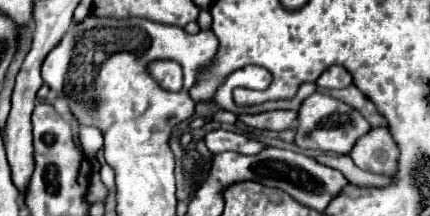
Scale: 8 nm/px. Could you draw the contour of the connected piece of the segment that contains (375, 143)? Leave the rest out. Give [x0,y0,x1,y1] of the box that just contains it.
[349,128,398,176]

